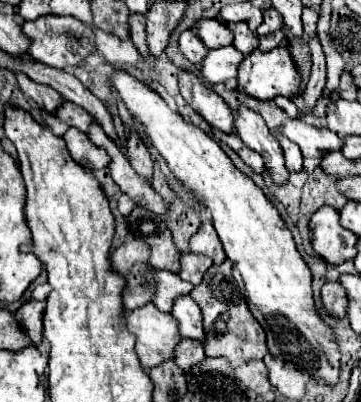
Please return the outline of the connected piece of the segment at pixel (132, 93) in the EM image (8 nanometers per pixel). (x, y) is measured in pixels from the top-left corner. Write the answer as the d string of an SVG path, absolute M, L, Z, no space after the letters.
M116 72L110 80L130 114L142 122L170 170L184 182L196 200L202 200L204 206L210 208L224 252L234 262L234 278L246 300L262 312L256 320L266 332L268 352L274 358L308 372L314 380L322 380L330 386L338 384L340 350L334 332L316 310L310 268L296 250L292 232L286 228L276 206L266 198L262 188L236 170L216 140L192 122L186 122L178 112L172 112L170 106L144 82L126 72Z

